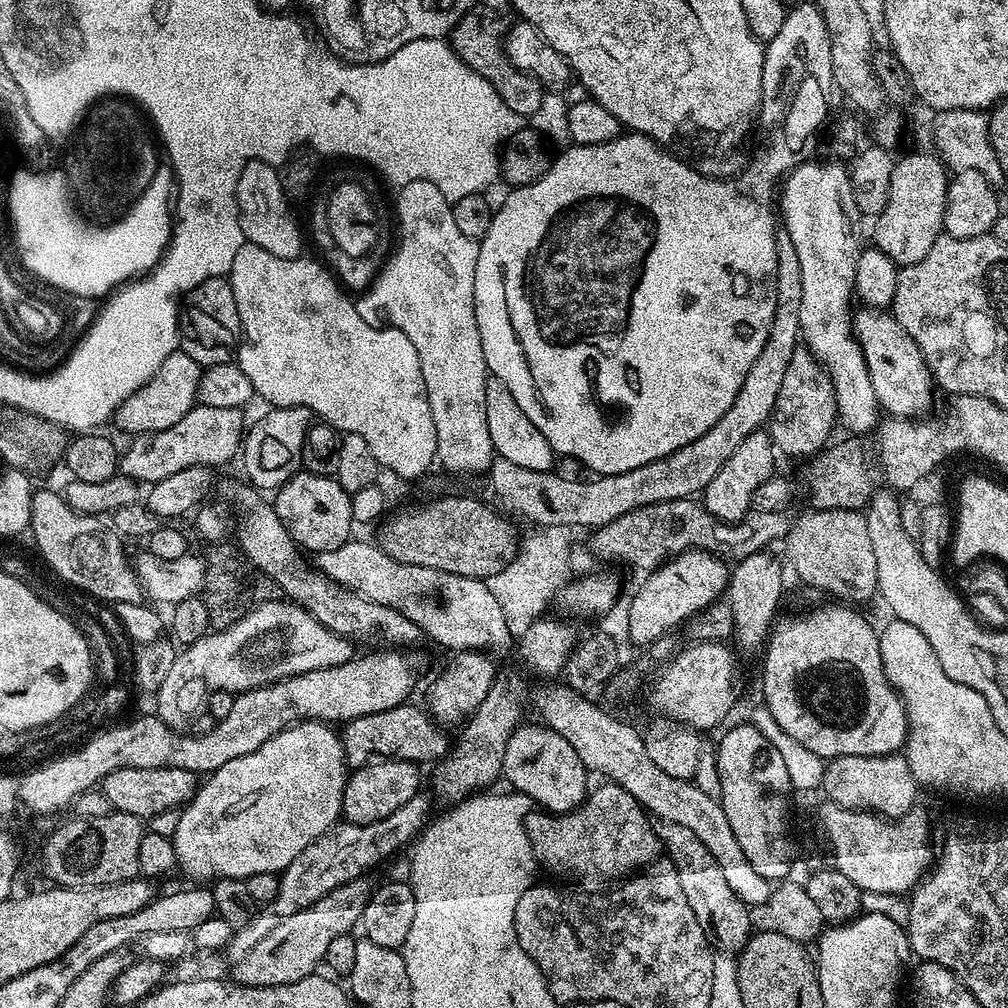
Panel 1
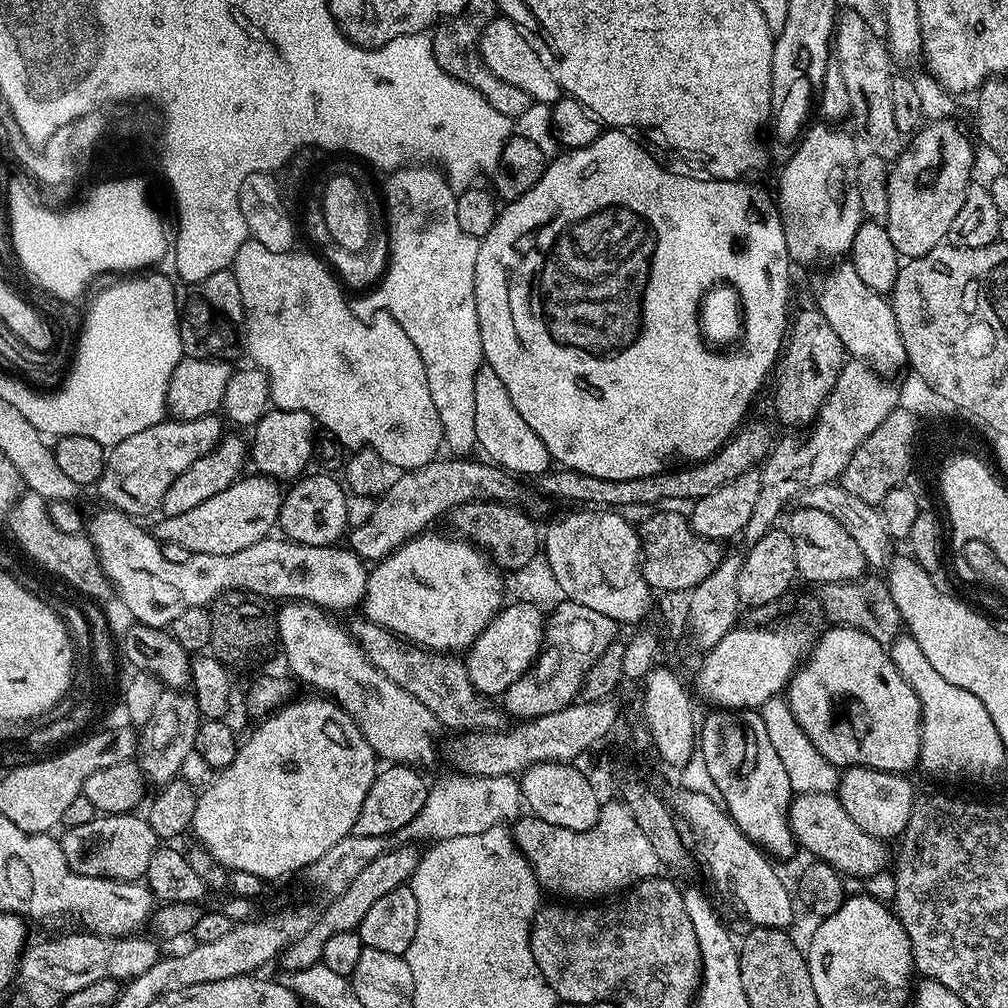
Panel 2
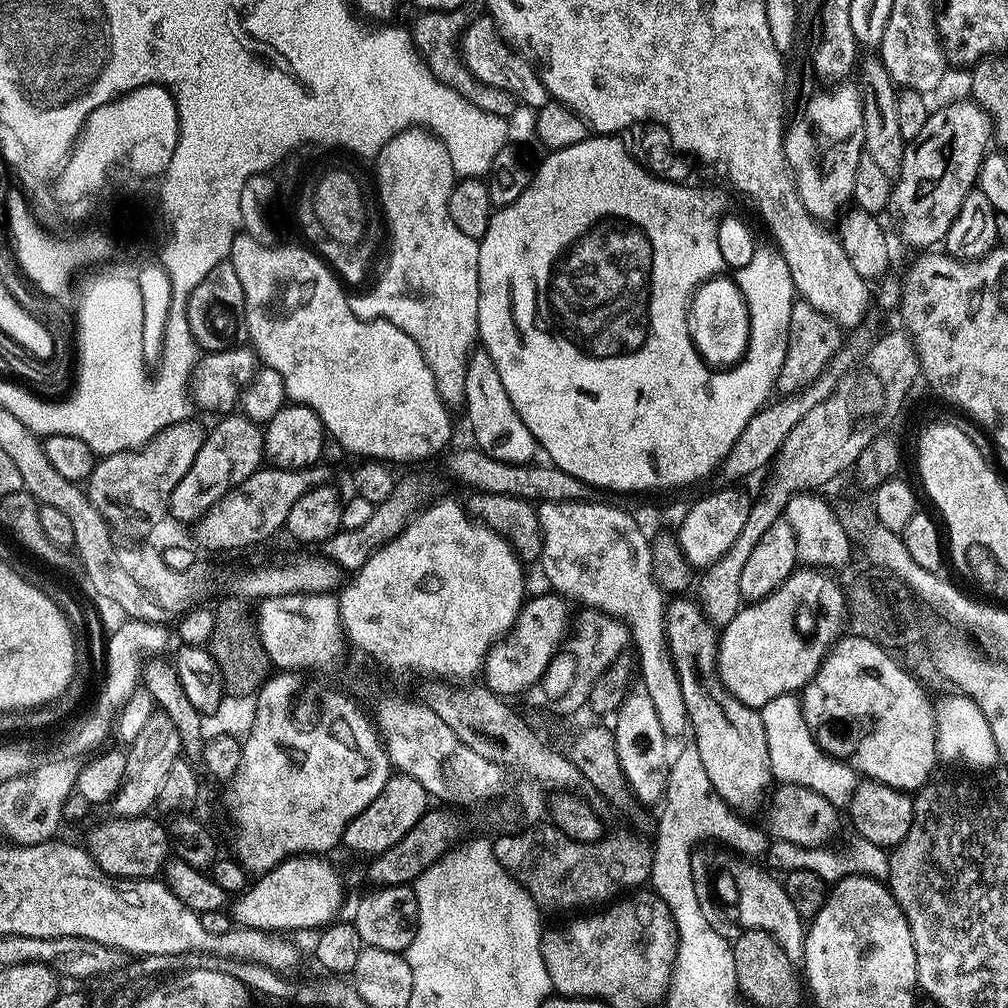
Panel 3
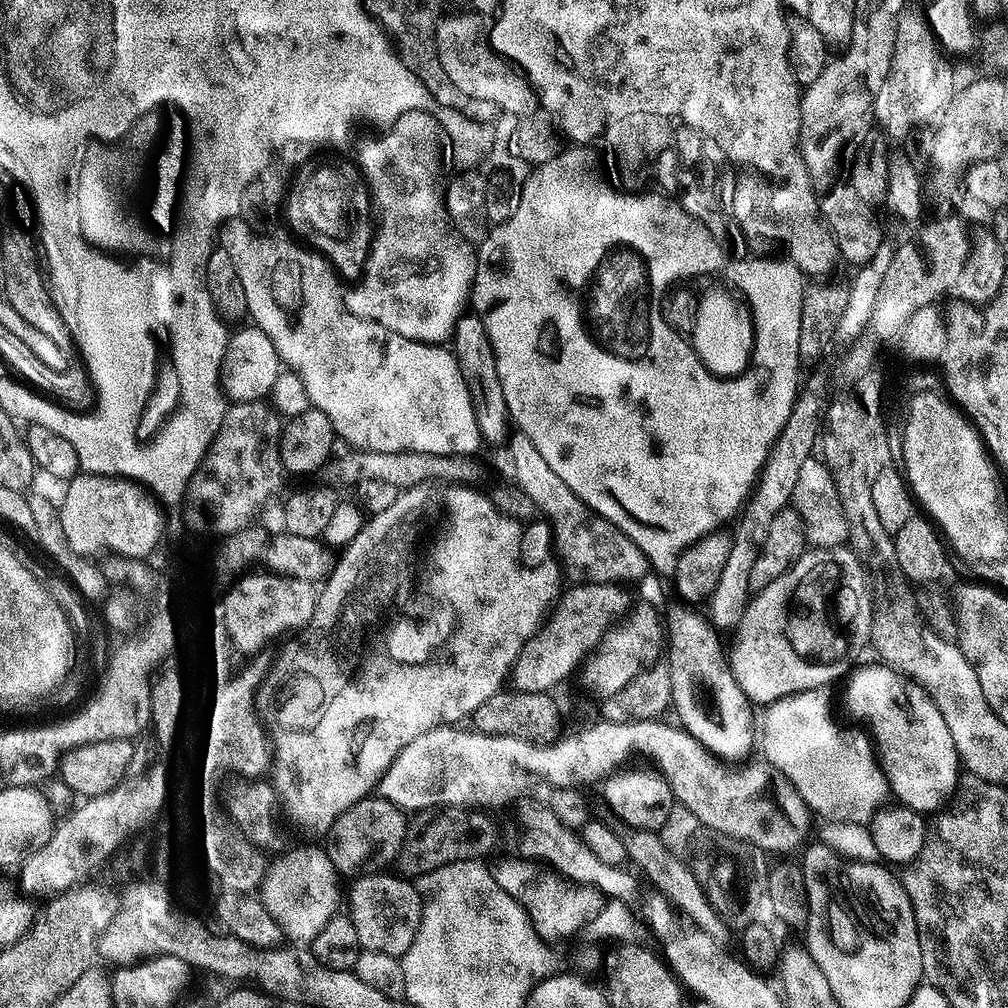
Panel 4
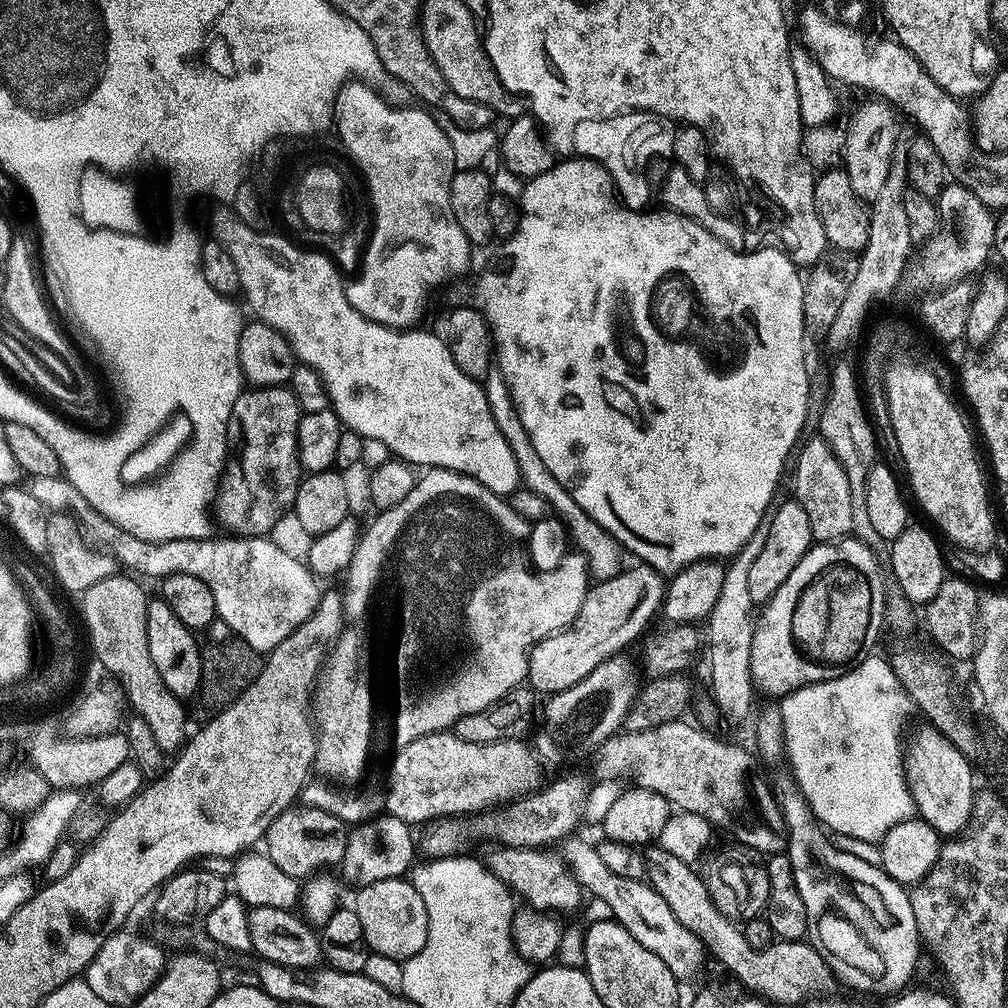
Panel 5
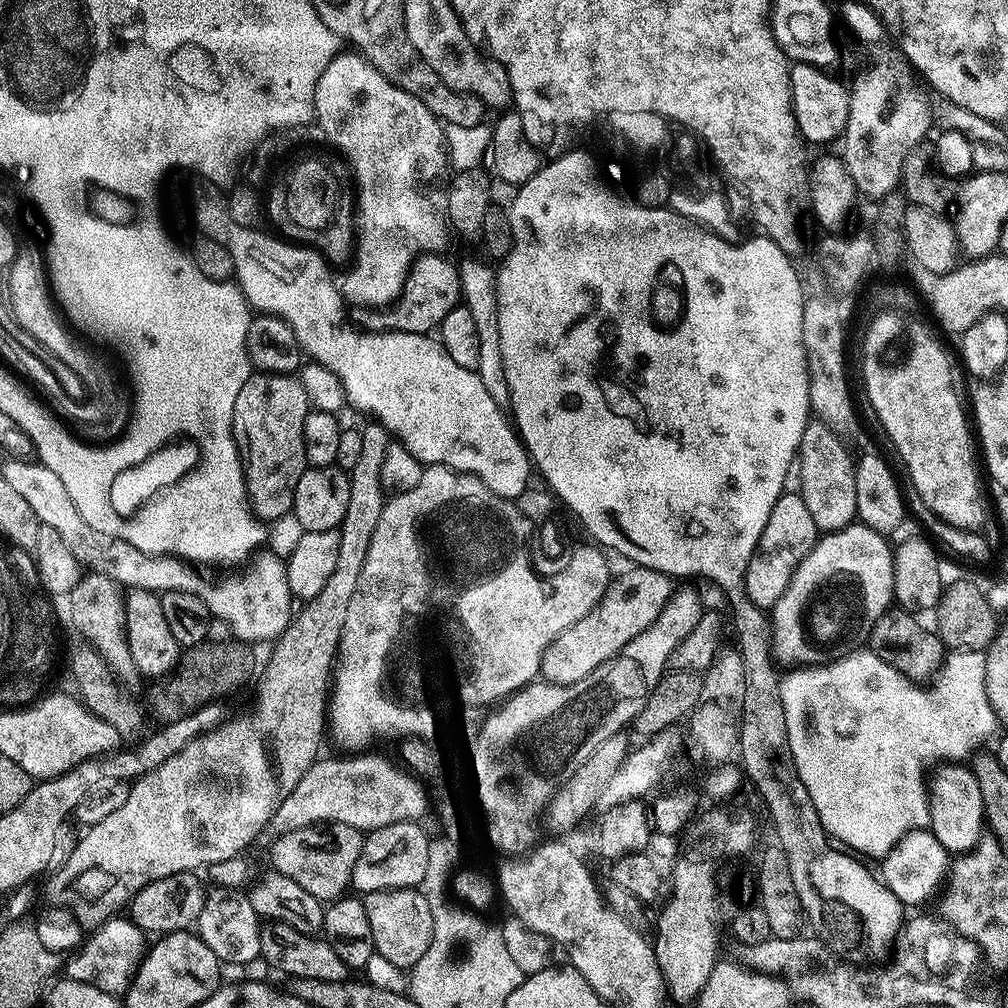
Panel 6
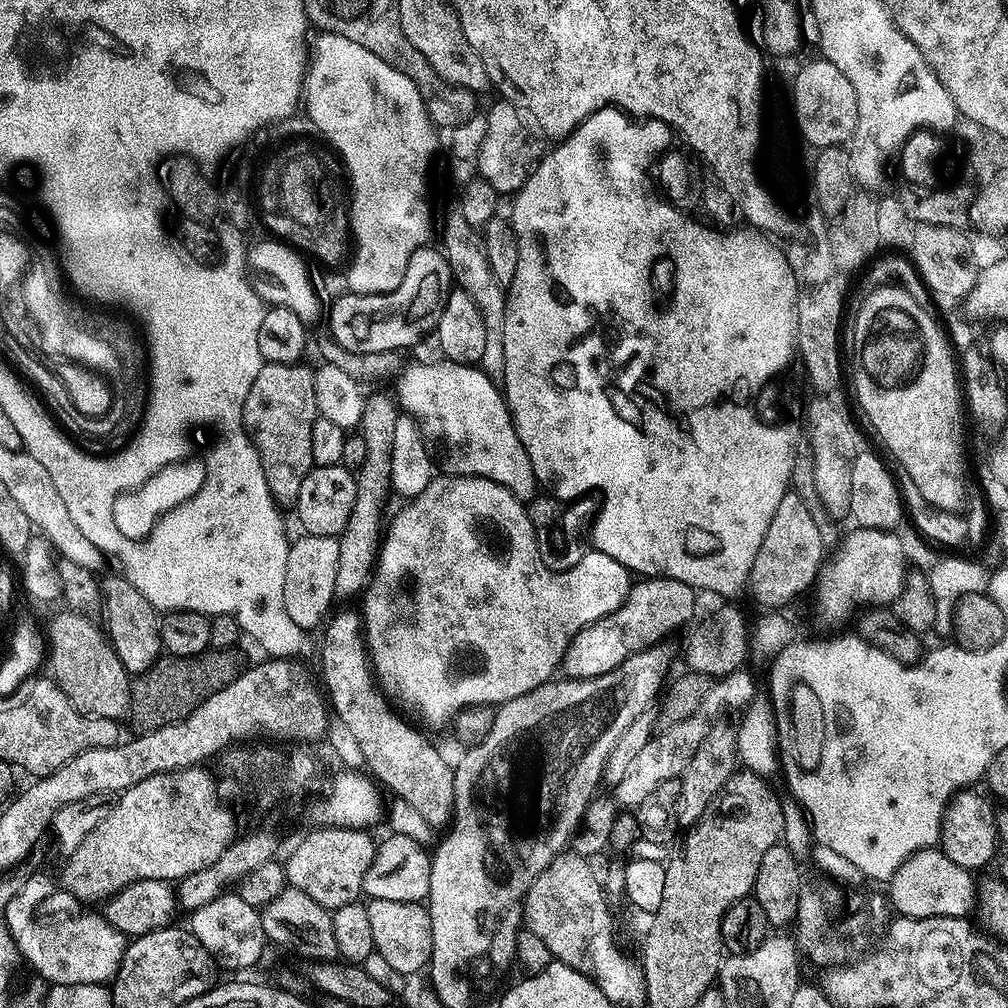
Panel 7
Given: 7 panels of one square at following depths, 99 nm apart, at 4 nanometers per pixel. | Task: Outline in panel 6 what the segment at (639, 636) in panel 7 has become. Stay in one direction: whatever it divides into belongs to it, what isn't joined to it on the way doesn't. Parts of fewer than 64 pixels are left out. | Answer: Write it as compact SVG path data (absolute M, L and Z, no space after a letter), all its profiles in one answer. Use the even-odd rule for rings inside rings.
M639 566L629 569L629 572L622 573L617 580L615 577L609 583L604 597L582 618L578 618L574 626L562 630L562 634L550 642L540 663L540 676L547 683L570 685L586 678L586 674L602 666L602 662L623 652L630 638L642 634L642 630L646 630L646 626L662 614L662 606L666 606L674 591L673 577Z

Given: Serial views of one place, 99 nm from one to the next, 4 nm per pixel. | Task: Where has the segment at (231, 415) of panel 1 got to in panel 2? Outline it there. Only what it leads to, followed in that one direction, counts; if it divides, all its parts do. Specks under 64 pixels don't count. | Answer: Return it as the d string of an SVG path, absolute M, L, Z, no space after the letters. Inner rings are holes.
M216 414L193 420L165 418L159 424L111 445L98 485L100 496L105 500L103 503L133 518L148 516L155 508L157 511L164 503L166 490L174 486L174 478L219 444L226 432L219 419L221 417Z

